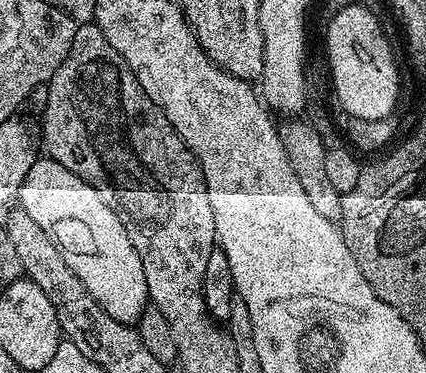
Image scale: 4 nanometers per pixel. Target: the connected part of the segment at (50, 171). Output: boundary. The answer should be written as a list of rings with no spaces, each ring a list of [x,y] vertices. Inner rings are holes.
[[[41,156],[22,184],[18,206],[30,212],[38,228],[54,240],[66,264],[74,268],[74,276],[86,284],[86,292],[98,300],[103,310],[119,322],[136,324],[139,321],[150,306],[142,260],[130,236],[126,236],[122,220],[114,216],[114,208],[110,208],[86,180],[74,176],[70,168],[62,168],[53,158]]]

